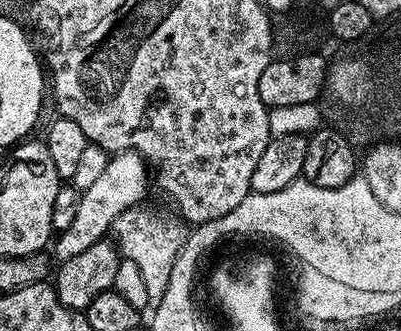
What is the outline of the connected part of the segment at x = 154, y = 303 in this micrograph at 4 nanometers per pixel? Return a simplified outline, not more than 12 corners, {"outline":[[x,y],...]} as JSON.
{"outline":[[136,206],[113,220],[112,239],[139,266],[159,306],[187,228]]}

